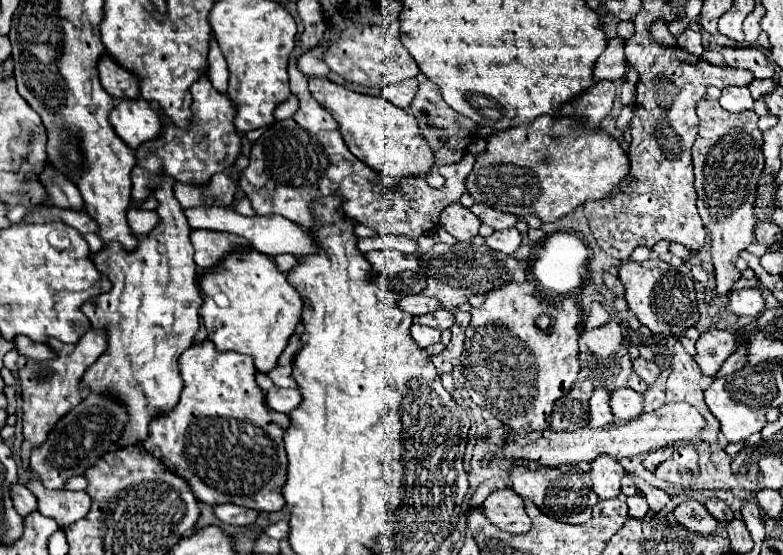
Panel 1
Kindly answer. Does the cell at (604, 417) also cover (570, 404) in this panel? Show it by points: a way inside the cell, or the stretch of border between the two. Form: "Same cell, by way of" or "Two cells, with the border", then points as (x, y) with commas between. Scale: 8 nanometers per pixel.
Two cells, with the border (588, 427), (590, 421), (590, 409), (588, 402), (589, 399), (592, 397), (595, 387)

